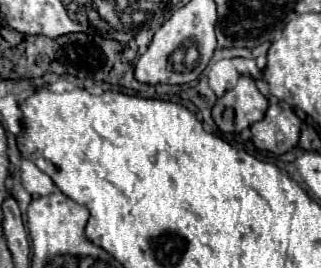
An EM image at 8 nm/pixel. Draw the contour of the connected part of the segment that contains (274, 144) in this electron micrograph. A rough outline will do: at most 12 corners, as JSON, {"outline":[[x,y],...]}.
{"outline":[[270,105],[254,123],[258,149],[280,155],[296,147],[302,121]]}

